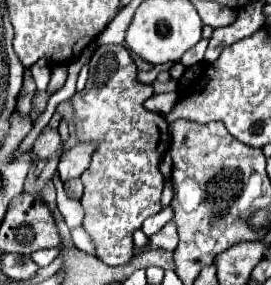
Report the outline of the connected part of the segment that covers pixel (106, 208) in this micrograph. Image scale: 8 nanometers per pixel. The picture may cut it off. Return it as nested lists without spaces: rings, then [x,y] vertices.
[[[102,44],[94,50],[90,58],[90,76],[86,88],[76,92],[74,102],[74,122],[80,142],[98,142],[92,156],[90,168],[80,176],[84,184],[84,196],[80,198],[84,206],[84,230],[92,236],[96,244],[96,256],[108,266],[122,266],[132,260],[132,232],[142,226],[142,222],[162,210],[160,194],[164,188],[164,176],[158,172],[158,160],[168,150],[168,124],[162,114],[148,112],[142,104],[152,96],[150,84],[140,84],[136,80],[136,64],[122,44]]]

